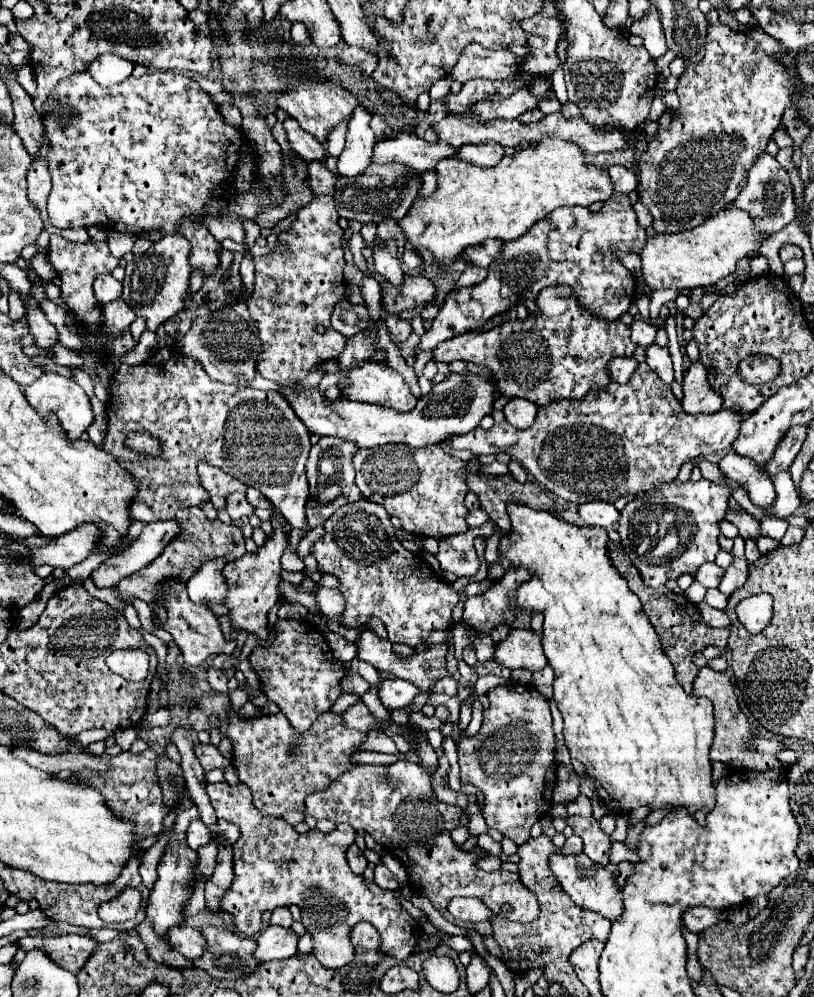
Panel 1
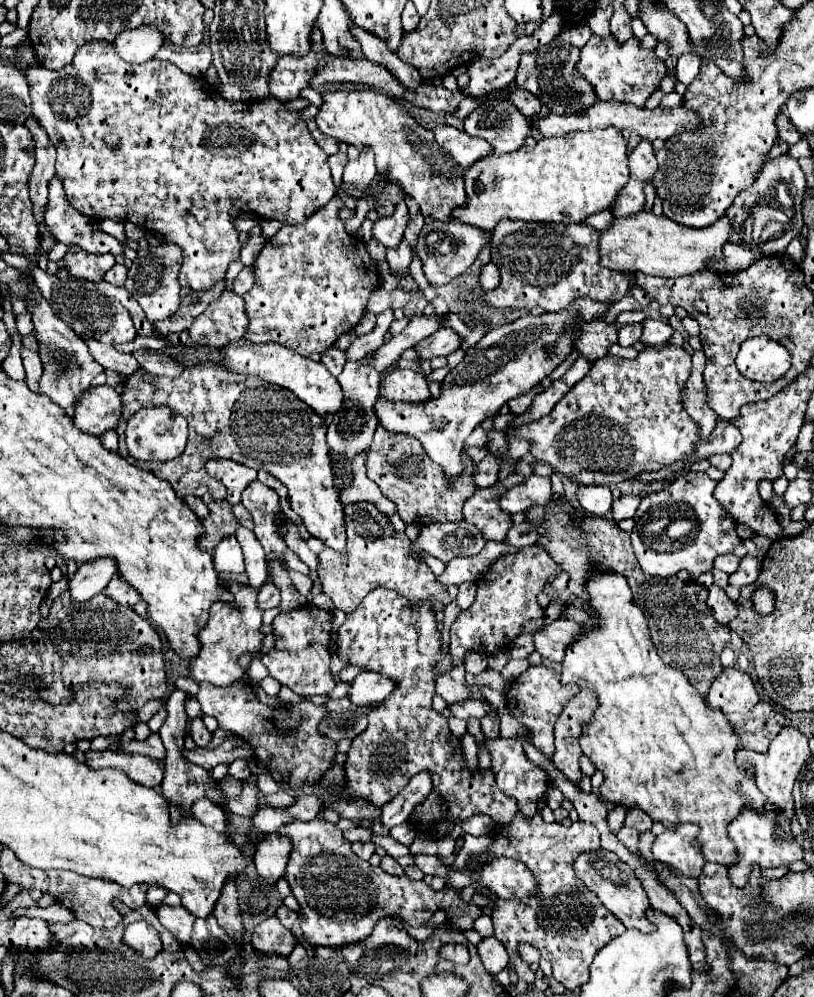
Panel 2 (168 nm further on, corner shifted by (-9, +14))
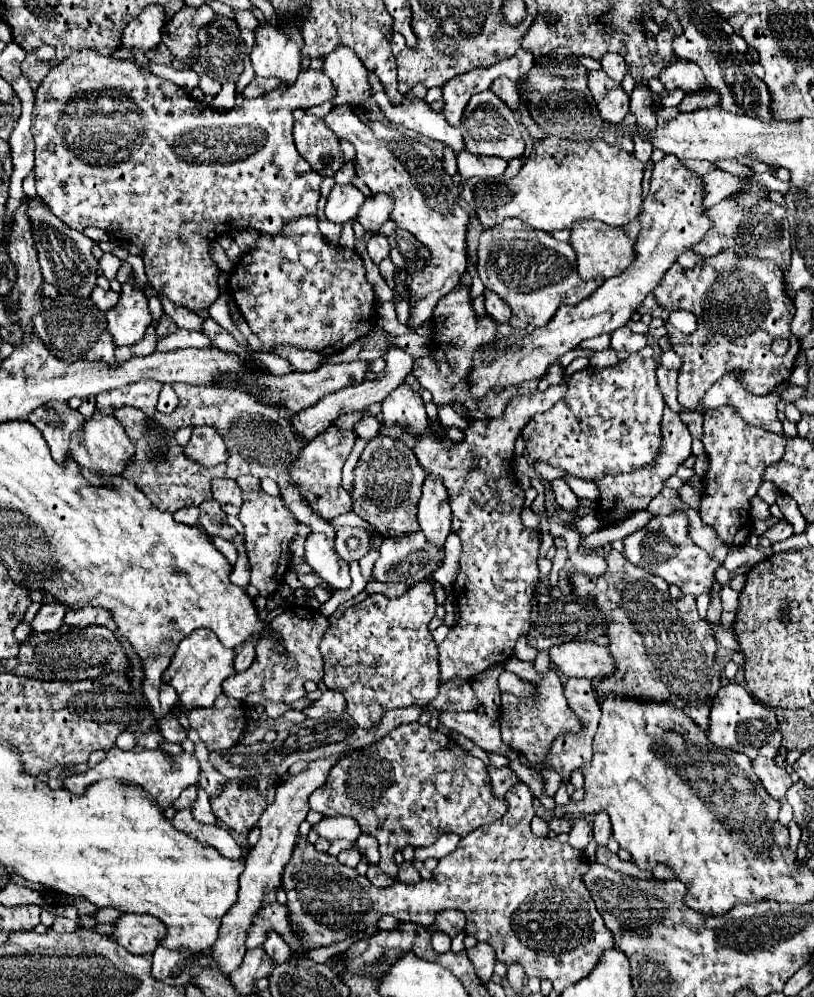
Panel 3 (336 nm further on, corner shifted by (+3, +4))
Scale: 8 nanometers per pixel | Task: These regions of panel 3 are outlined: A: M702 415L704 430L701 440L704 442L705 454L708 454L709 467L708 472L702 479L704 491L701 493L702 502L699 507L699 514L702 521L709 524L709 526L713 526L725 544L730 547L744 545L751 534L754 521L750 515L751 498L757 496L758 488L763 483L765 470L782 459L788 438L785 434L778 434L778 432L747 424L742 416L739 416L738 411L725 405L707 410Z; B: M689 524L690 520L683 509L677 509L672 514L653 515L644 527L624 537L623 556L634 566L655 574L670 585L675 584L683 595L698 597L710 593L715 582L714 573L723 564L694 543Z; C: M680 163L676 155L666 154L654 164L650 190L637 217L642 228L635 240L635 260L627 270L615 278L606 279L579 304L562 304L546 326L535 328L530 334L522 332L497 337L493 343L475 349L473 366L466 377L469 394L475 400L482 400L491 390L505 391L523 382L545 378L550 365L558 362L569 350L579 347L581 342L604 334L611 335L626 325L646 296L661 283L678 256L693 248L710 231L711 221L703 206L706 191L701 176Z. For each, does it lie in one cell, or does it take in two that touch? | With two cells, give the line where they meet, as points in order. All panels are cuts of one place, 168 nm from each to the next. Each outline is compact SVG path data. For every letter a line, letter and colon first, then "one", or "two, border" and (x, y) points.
A: one
B: one
C: one

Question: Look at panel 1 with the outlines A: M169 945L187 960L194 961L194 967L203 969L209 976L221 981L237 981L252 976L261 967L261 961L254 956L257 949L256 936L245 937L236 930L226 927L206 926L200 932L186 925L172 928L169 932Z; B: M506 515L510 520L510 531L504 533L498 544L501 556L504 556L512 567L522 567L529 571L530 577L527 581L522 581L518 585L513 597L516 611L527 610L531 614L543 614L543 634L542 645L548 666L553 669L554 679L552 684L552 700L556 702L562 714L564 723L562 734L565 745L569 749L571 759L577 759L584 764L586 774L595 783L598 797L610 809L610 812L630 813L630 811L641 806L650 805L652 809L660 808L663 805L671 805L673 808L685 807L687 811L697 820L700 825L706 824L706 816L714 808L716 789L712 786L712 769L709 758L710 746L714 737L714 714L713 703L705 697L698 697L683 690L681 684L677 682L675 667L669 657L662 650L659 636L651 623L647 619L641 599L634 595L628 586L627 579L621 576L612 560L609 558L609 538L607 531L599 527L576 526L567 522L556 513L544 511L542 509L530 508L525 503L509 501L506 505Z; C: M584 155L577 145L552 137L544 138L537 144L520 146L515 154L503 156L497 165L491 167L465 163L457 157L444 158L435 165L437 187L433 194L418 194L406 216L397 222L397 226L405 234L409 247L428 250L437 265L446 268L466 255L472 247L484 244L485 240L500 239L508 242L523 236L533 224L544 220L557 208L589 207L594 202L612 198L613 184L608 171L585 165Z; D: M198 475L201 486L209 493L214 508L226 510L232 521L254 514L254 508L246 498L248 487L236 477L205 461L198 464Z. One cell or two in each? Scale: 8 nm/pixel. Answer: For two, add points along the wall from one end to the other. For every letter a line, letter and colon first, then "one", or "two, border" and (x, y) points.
A: two, border (202, 931), (206, 940), (206, 948), (199, 958), (193, 960)
B: one
C: one
D: two, border (245, 492), (240, 490), (233, 491), (225, 499), (224, 508)

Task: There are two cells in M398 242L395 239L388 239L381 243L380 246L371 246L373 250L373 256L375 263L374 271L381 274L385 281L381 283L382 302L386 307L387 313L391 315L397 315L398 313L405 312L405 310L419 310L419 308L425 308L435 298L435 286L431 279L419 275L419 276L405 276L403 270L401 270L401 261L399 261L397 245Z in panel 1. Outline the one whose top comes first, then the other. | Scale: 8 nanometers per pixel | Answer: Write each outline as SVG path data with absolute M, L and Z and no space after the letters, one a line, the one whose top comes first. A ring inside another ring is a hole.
M388 239L380 246L371 246L375 263L374 271L385 278L386 283L394 288L404 285L405 274L401 270L401 261L399 261L397 245L395 239Z
M406 276L404 285L394 288L384 281L380 285L382 302L387 313L397 315L405 310L419 310L425 308L435 298L435 286L431 279L419 276Z

